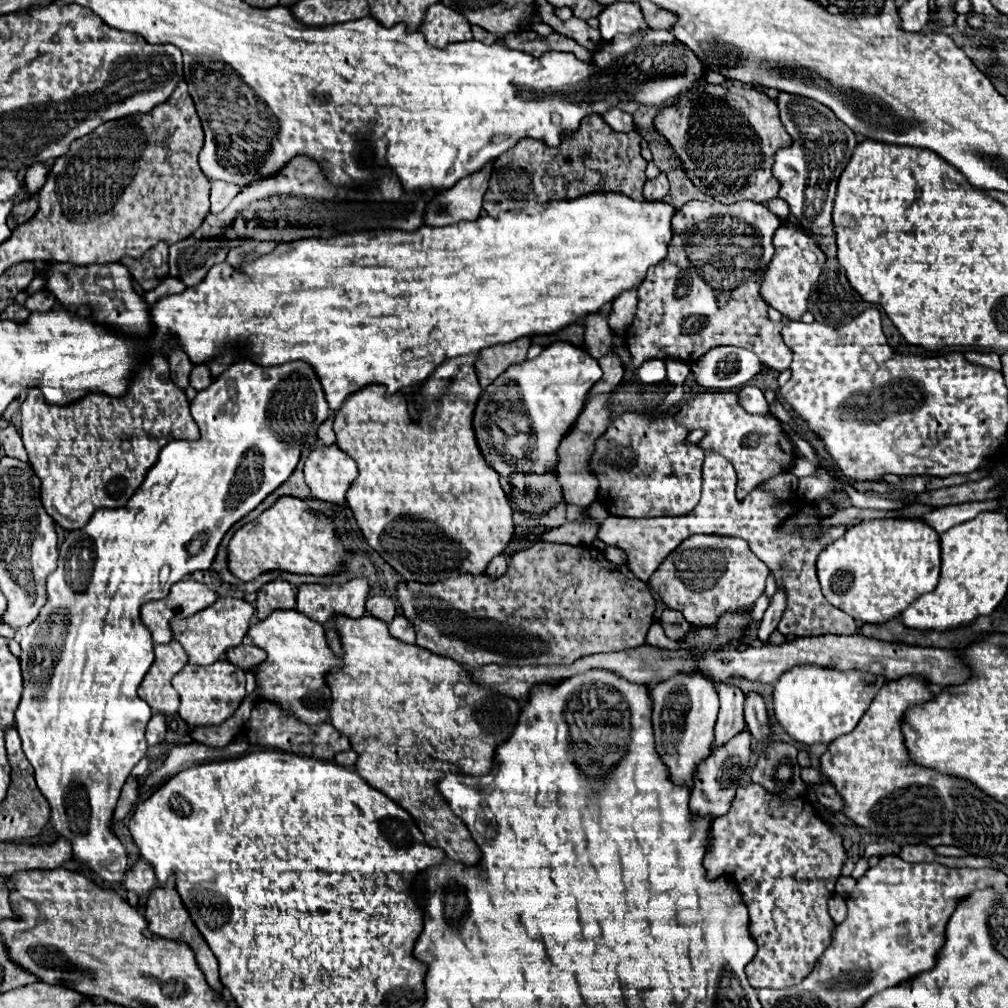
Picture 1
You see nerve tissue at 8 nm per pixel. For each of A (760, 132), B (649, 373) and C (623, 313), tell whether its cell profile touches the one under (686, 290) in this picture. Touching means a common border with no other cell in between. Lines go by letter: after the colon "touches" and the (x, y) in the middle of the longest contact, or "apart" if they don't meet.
A: touches (739, 201)
B: touches (647, 361)
C: touches (636, 309)

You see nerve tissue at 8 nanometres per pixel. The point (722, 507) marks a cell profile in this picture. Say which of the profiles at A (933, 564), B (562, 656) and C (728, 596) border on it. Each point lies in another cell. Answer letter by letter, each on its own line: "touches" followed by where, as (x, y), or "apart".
A: touches (820, 584)
B: touches (635, 574)
C: touches (718, 535)

